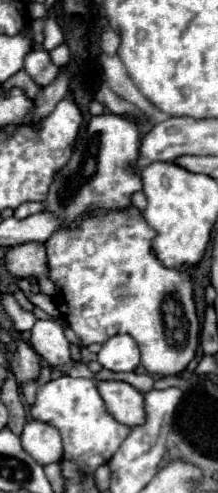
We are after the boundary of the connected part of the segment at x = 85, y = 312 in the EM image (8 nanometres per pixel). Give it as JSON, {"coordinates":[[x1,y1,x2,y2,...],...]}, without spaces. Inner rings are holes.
{"coordinates":[[127,206,121,210,109,210,103,214,95,214,95,216,87,216,83,218,83,222,77,228,59,228,55,230,55,234,51,234,51,238,45,242,45,250,47,250,47,266,49,266,49,278,53,280,57,292,53,296,55,306,59,308,61,316,65,318,65,322,73,328,73,332,77,334,81,346,89,346,95,342,105,342,107,334,129,334,131,338,135,338,135,342,141,348,141,362,145,366,145,370,149,374,157,374,157,376,173,376,173,374,181,374,187,364,195,358,195,350,199,344,199,320,195,314,195,304,193,304,193,284,191,284,191,274,187,266,179,266,179,268,165,268,159,258,153,252,153,238,155,238,155,230,145,222,143,214,135,208,135,206]]}

